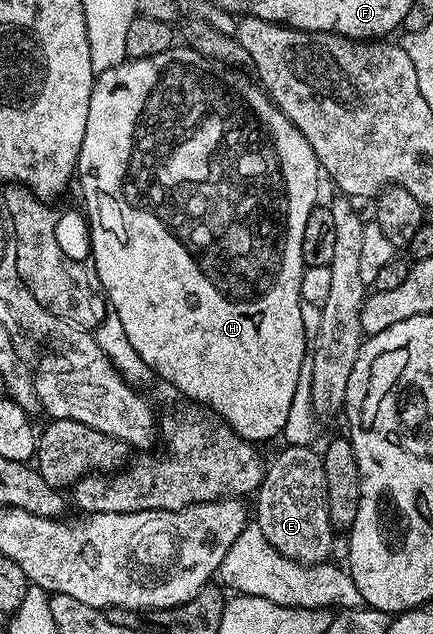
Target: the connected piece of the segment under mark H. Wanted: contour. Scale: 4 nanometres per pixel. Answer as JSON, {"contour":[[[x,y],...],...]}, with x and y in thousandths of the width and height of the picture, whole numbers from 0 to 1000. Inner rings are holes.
{"contour":[[[406,71],[393,74],[381,84],[363,84],[363,90],[335,90],[333,93],[293,93],[279,103],[261,109],[226,114],[219,120],[215,147],[206,153],[206,191],[196,197],[196,222],[187,222],[187,241],[182,243],[182,260],[178,265],[178,290],[192,300],[192,320],[201,325],[196,344],[206,353],[206,382],[210,385],[210,407],[219,412],[224,437],[233,443],[238,459],[247,465],[247,476],[254,489],[266,491],[279,500],[279,513],[286,516],[298,539],[316,554],[316,563],[344,576],[367,598],[376,596],[395,610],[406,610],[425,625],[425,631],[457,636],[460,640],[494,648],[508,661],[517,661],[540,680],[561,692],[591,702],[607,702],[614,692],[642,694],[658,677],[658,664],[667,659],[667,639],[677,639],[677,620],[686,620],[686,601],[695,595],[695,582],[714,566],[714,532],[704,525],[704,513],[695,506],[693,472],[695,437],[700,435],[700,407],[695,405],[695,374],[704,374],[704,349],[714,349],[714,336],[739,319],[737,314],[737,282],[741,284],[741,265],[732,248],[723,241],[723,229],[704,222],[695,203],[658,185],[637,162],[626,158],[626,151],[598,136],[596,129],[577,117],[552,109],[536,109],[494,93],[455,84],[430,71]]]}

